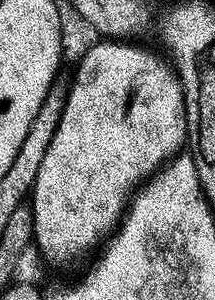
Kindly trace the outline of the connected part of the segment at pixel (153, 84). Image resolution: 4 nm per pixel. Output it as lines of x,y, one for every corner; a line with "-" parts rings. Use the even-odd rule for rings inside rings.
98,41
95,47
90,47
82,55
78,68
74,71
74,84
68,87
63,105
62,116
58,128
48,145
44,159
40,162
39,175
35,179
32,190
32,210
34,217
33,238
44,246
50,247
46,251
46,259
50,263
70,263
81,255
86,255
94,246
97,248
117,228
131,198
132,192
147,177
159,170
171,157
179,154
180,148
186,143
186,109
181,84
173,70
165,71
162,67
154,67
154,59
142,47
137,47
134,41

